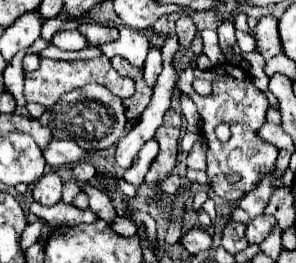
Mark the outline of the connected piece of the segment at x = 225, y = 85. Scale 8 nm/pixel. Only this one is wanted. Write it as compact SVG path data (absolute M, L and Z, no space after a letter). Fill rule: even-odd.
M223 63L223 65L217 65L213 67L211 71L199 71L199 69L193 69L197 73L187 73L187 67L181 71L179 75L179 89L183 93L187 93L197 109L199 109L199 115L203 119L203 135L205 135L205 141L207 141L207 175L211 179L211 187L215 189L217 187L217 195L221 195L221 199L227 199L227 201L237 201L241 199L245 193L249 193L257 183L259 179L273 171L275 167L275 161L279 150L275 145L263 141L259 137L259 129L261 125L265 123L265 113L269 109L269 101L265 97L265 93L261 93L247 71L243 71L241 67L233 65L233 63ZM195 79L207 79L213 83L213 91L211 95L199 95L193 91L191 83ZM221 123L227 123L229 129L231 129L231 139L229 141L219 141L217 135L215 135L215 127L221 125ZM227 173L239 173L241 179L237 183L229 183L225 177Z

